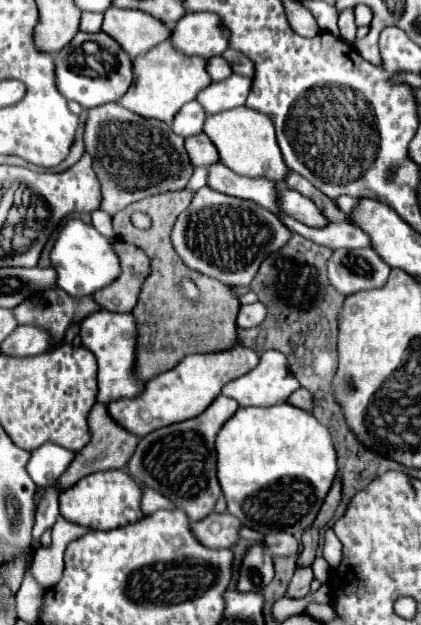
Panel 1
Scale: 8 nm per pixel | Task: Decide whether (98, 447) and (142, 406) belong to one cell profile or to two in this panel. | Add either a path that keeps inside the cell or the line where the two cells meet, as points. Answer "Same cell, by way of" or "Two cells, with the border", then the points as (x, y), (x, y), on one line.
Two cells, with the border (107, 406), (108, 414), (111, 414), (111, 417), (120, 426), (124, 427), (124, 430), (142, 438)

